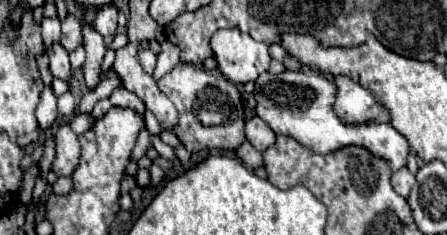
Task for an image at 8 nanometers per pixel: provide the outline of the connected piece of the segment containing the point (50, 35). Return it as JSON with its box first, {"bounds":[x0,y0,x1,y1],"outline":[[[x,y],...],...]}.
{"bounds":[41,17,61,48],"outline":[[[45,17],[41,21],[41,36],[46,48],[59,42],[61,38],[61,22],[58,17]]]}

